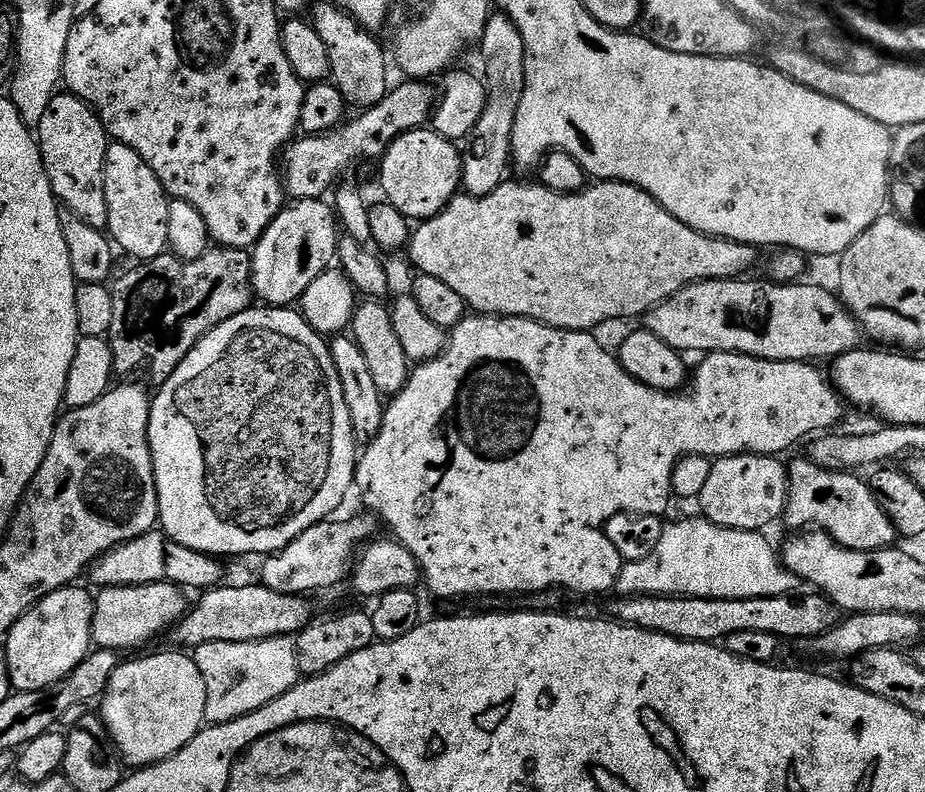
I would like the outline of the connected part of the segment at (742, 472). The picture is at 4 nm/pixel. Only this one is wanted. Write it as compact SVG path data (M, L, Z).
M721 456L712 460L710 479L698 497L703 519L730 530L764 532L784 514L788 501L788 470L774 456Z

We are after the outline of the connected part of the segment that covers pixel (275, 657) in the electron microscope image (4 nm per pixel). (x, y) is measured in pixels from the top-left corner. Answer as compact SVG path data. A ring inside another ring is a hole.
M271 636L254 642L210 642L194 649L194 659L206 682L204 718L209 725L234 722L246 714L254 714L254 710L262 710L262 706L286 694L286 690L299 684L302 679L302 674L298 670L296 641L291 636Z

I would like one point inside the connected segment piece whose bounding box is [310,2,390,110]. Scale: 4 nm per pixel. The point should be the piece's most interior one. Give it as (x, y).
(359, 69)

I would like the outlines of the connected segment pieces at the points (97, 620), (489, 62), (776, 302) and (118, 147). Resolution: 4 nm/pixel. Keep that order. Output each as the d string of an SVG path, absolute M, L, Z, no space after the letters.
M143 584L121 588L101 588L95 593L92 643L97 649L140 648L155 636L169 631L186 611L185 593L174 584Z
M489 15L484 32L478 41L480 56L484 59L482 79L488 95L478 126L468 135L462 148L462 188L467 195L485 196L505 183L504 176L512 164L512 135L514 118L518 118L518 106L522 106L522 90L526 86L524 43L522 34L509 16Z
M752 279L700 280L686 286L643 317L643 327L681 354L733 352L763 360L828 362L861 347L862 329L835 291L827 292L816 284L804 284L805 282L777 284L767 279Z
M109 143L106 150L106 166L104 167L104 189L106 190L106 210L108 211L107 235L113 245L121 253L133 256L133 261L143 262L153 260L165 255L168 247L168 223L170 222L170 210L168 209L169 195L165 192L162 182L158 182L158 174L142 162L142 154L138 150L130 150L125 144Z

